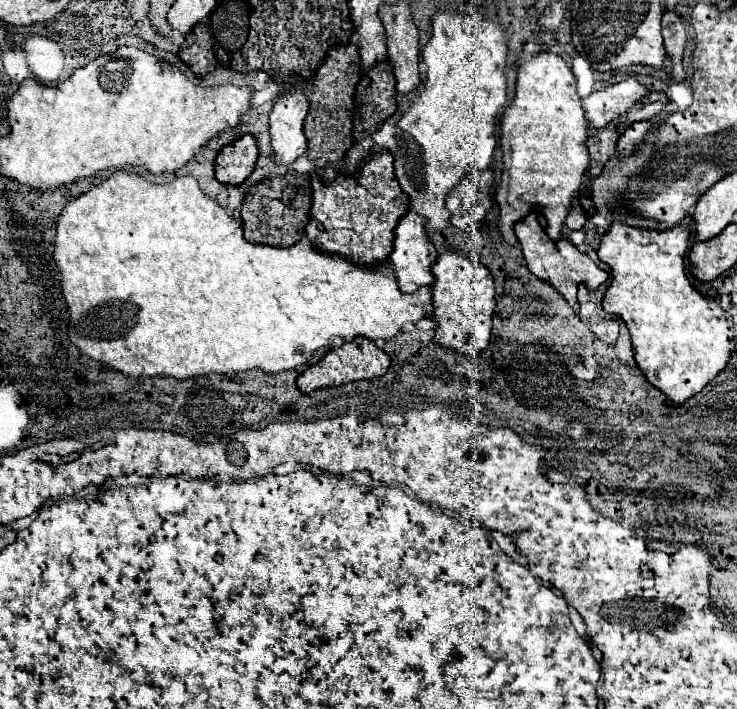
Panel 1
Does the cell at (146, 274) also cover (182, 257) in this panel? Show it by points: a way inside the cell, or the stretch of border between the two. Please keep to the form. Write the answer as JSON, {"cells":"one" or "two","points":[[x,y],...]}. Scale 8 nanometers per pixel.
{"cells":"one","points":[[163,262]]}

